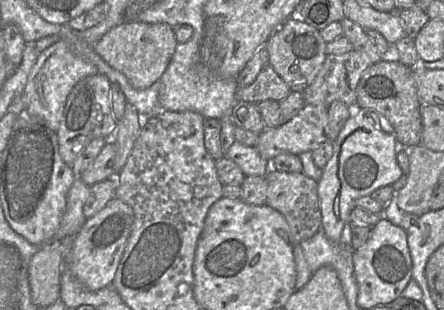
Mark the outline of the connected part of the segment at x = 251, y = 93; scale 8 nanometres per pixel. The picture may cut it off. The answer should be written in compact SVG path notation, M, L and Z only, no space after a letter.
M267 63L263 66L253 83L238 87L236 98L247 102L258 103L264 100L283 101L291 92L290 87Z

